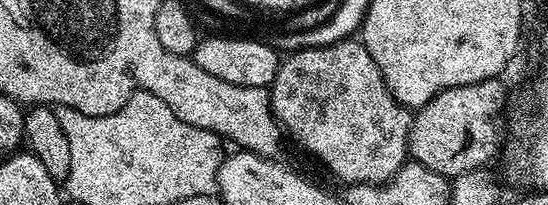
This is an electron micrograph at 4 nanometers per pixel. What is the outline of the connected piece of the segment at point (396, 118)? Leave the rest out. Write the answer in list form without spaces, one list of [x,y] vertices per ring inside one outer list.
[[[357,38],[336,40],[334,44],[320,44],[314,48],[297,48],[289,57],[282,59],[277,65],[277,76],[271,85],[271,99],[273,102],[273,115],[277,117],[278,124],[297,144],[302,144],[331,175],[342,180],[342,185],[350,184],[384,184],[407,163],[409,156],[409,127],[413,125],[413,116],[410,109],[405,108],[391,94],[379,66],[375,66],[375,58],[367,54],[364,44]]]

